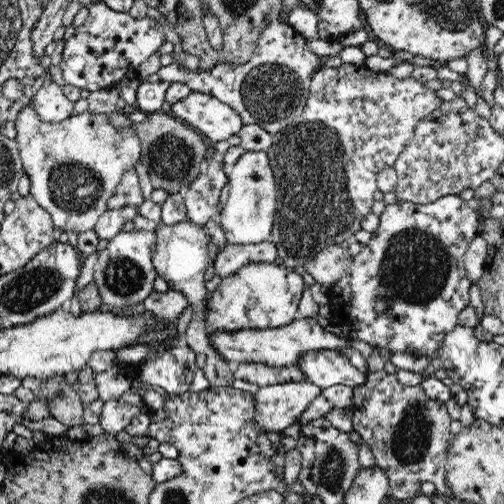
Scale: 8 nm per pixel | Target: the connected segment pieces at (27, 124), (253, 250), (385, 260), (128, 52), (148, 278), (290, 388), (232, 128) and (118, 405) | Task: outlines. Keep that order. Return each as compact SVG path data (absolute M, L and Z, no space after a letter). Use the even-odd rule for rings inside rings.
M22 107L15 121L17 131L15 142L18 143L22 161L22 174L30 179L29 195L44 208L50 217L54 228L62 233L74 233L77 236L86 231L92 231L98 218L108 211L108 202L114 194L118 183L126 171L134 169L141 160L140 137L136 133L136 126L115 128L109 118L112 112L90 112L70 116L60 123L46 123L40 120L36 111L30 107Z
M270 239L254 244L232 244L226 240L218 247L218 254L211 260L211 264L214 275L217 274L223 279L250 262L274 263L276 258L278 258L276 245Z
M449 195L436 200L436 202L430 202L428 204L413 204L412 202L404 202L402 200L398 200L395 204L388 204L384 208L384 211L379 214L379 223L378 227L374 232L371 233L370 240L364 244L357 255L350 258L350 264L348 266L348 272L340 278L339 281L336 282L333 288L329 290L329 298L330 303L336 301L336 298L340 298L340 294L342 295L342 308L346 308L348 312L342 312L342 314L348 314L348 316L344 316L342 320L344 320L344 324L340 325L340 320L338 320L338 326L343 326L344 338L348 340L358 339L362 340L362 342L366 342L373 345L378 345L390 350L390 353L395 352L408 352L420 356L425 356L430 358L440 352L441 347L443 346L443 341L445 335L448 334L451 330L456 328L458 322L458 314L460 314L460 310L462 308L468 306L470 304L470 294L468 291L470 290L470 282L471 280L468 278L464 255L466 254L466 248L468 248L468 244L472 242L472 238L478 235L480 232L480 224L483 219L483 214L477 213L472 210L472 208L468 208L468 204L466 200L463 200L458 195ZM383 296L386 300L389 300L389 311L378 311L376 309L376 302L378 298Z
M93 2L88 9L84 23L64 40L59 67L65 85L93 92L115 87L126 76L137 78L138 66L166 42L160 22L149 16L134 18L129 12L114 11L103 2Z
M151 227L147 231L120 231L107 242L106 248L97 254L93 281L99 288L103 307L143 302L148 294L155 291L152 284L158 273L152 265L154 242L156 235Z
M306 378L300 382L262 386L253 396L255 421L262 432L280 434L286 426L298 422L298 417L321 395L321 390L322 388Z
M195 91L172 104L170 113L203 134L211 145L226 141L243 126L240 116L230 106Z
M122 399L108 400L102 407L99 424L106 434L115 435L124 430L134 417L139 414L149 414L149 412L150 409L147 405L128 404Z

